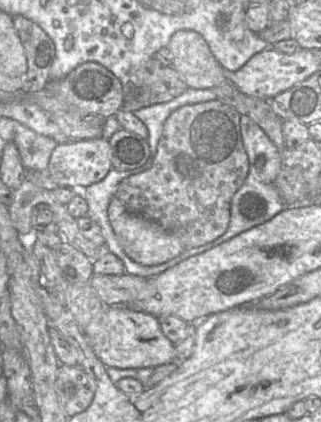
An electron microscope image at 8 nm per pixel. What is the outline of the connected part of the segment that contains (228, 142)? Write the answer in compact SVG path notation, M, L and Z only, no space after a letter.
M218 98L174 110L164 122L151 168L125 178L118 185L115 195L129 211L145 216L175 234L186 248L214 241L226 232L230 222L232 197L249 172L240 117L236 109Z

